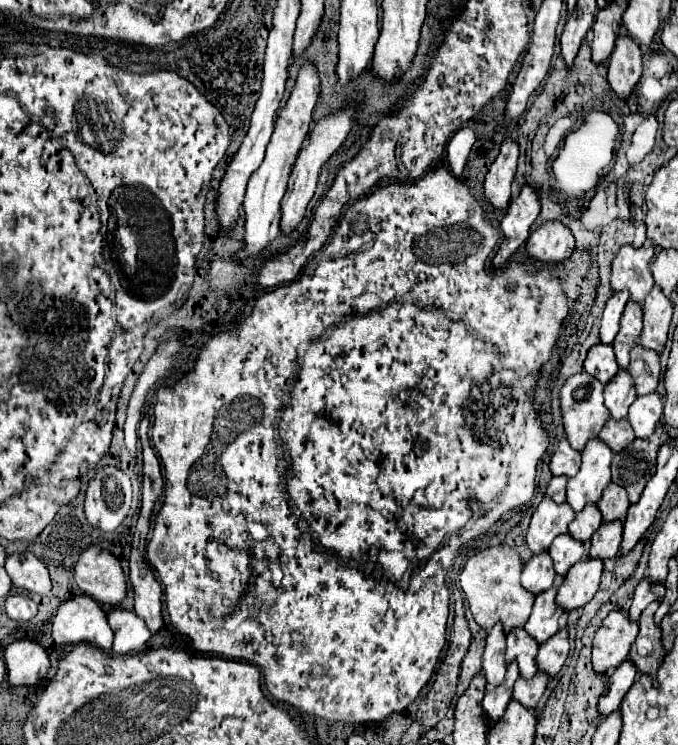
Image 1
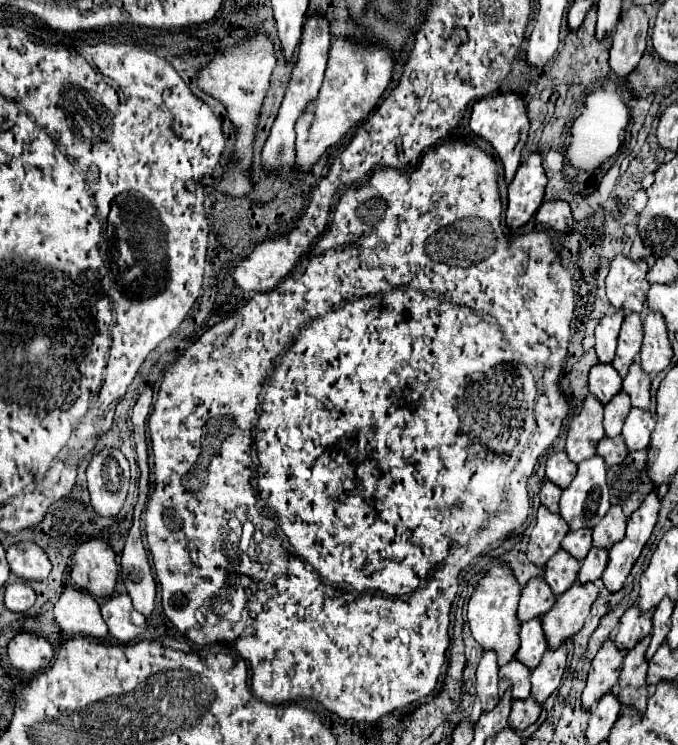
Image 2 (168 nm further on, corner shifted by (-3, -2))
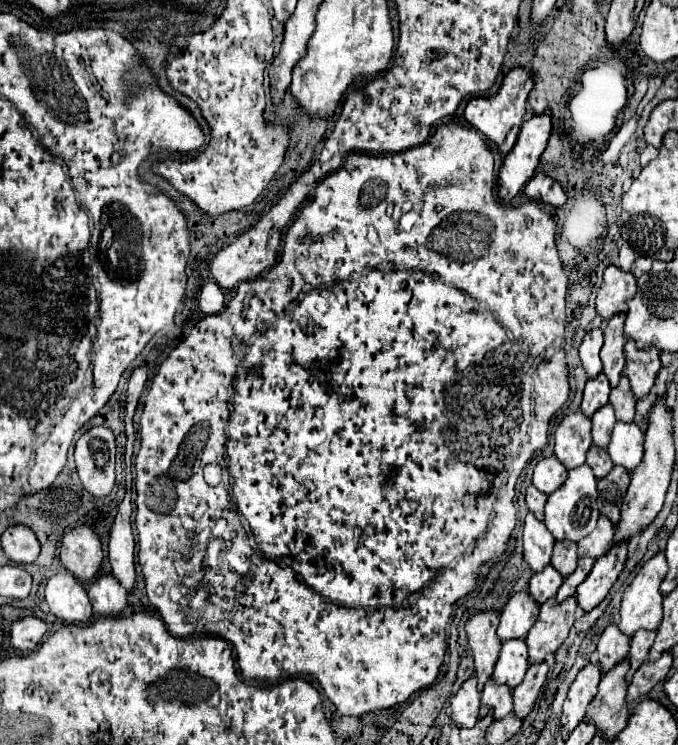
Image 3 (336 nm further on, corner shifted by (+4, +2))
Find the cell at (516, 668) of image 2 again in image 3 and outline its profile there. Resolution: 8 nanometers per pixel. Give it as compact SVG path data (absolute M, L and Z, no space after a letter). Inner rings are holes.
M489 679L489 683L485 683L483 687L481 703L493 709L495 719L505 717L513 711L513 689L509 685L499 685L493 679Z

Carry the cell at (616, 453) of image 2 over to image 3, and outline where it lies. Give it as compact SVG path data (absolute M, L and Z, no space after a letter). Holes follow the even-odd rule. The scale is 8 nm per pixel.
M591 445L591 449L587 451L587 465L593 469L595 477L605 477L613 469L613 461L607 449L601 449L595 445Z

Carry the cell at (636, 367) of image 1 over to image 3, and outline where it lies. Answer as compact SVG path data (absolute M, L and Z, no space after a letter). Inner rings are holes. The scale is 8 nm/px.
M621 375L619 385L611 389L609 403L615 407L617 421L633 421L637 399L635 399L635 395L631 391L631 385L629 385L629 379L625 375Z

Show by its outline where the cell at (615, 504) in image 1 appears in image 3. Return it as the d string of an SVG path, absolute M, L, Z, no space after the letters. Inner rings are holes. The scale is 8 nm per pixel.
M601 515L595 531L577 543L579 545L579 557L591 555L593 559L597 559L597 557L605 555L605 551L609 549L611 541L613 541L613 535L615 535L615 525L609 521L609 517Z

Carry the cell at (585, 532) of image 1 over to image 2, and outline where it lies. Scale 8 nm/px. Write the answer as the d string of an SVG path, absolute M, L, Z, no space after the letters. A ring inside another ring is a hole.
M588 529L568 533L564 537L564 543L562 543L562 549L578 561L582 561L588 555L590 547L592 547L592 531L588 531Z

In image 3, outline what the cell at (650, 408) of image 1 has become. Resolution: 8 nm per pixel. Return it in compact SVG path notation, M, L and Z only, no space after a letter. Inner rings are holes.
M617 423L607 451L615 465L623 465L633 471L641 463L643 431L637 427L637 423Z

